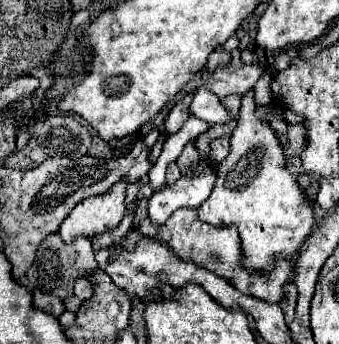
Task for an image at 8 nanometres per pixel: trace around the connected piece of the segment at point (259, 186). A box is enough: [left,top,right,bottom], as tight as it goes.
[198,89,314,275]

